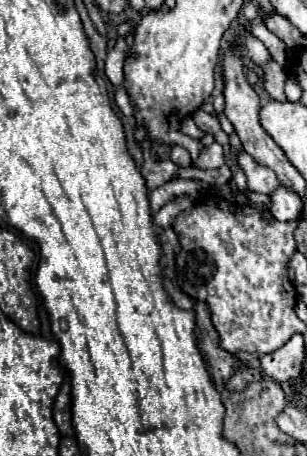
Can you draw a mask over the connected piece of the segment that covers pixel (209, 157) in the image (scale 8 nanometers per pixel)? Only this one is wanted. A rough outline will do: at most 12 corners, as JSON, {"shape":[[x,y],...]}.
{"shape":[[214,141],[202,149],[194,165],[216,169],[224,165],[224,149]]}

